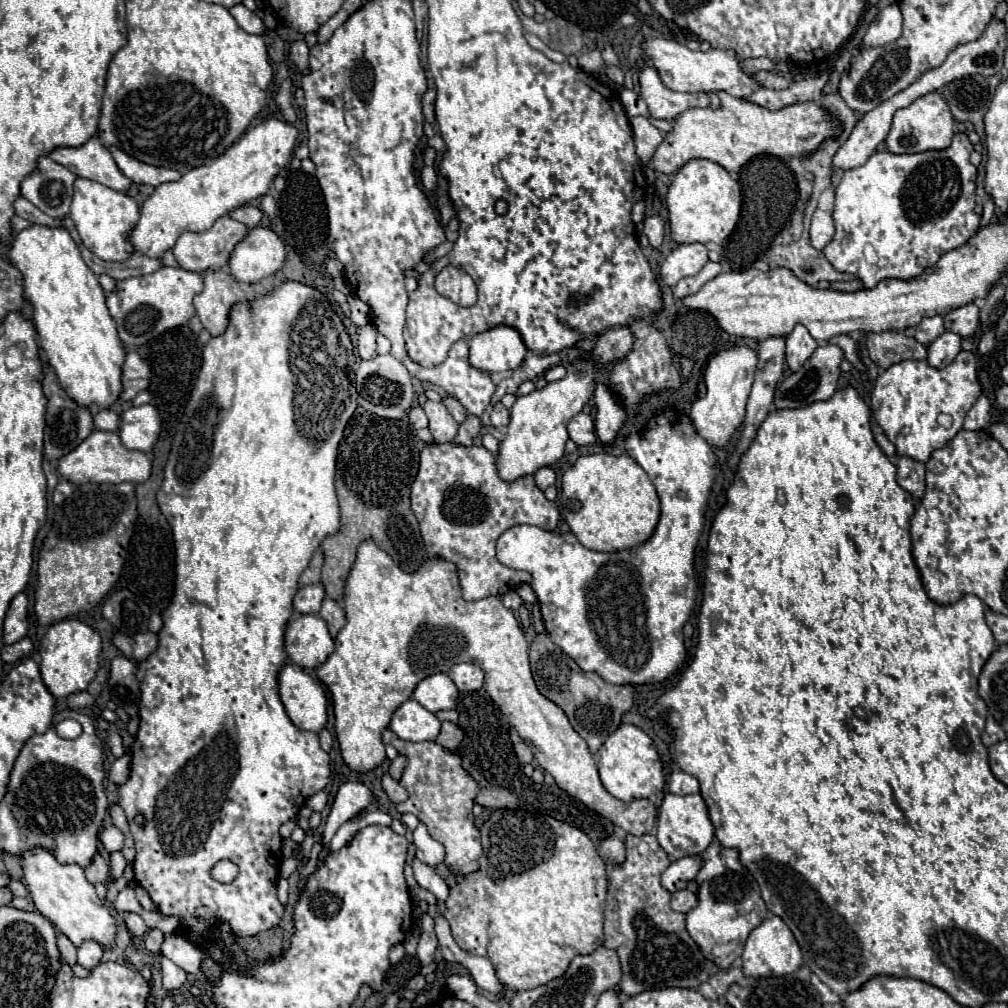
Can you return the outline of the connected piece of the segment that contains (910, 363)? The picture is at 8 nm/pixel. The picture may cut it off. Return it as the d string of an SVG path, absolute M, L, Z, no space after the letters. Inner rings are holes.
M960 352L954 358L954 362L950 366L946 366L944 370L934 370L924 360L906 360L906 362L898 362L894 366L890 366L884 374L878 376L874 390L872 390L872 416L880 424L880 428L888 436L888 440L896 446L898 456L908 456L908 458L924 464L924 462L928 462L932 450L944 448L962 430L966 412L974 406L974 402L980 396L982 396L982 386L978 380L978 360L972 352ZM940 412L946 412L952 416L954 422L950 428L942 428L938 424L936 418Z

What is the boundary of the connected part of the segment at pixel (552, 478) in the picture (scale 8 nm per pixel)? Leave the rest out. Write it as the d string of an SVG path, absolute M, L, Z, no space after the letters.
M540 468L536 474L534 474L534 480L536 480L536 486L540 490L546 490L548 486L552 486L556 482L556 472L552 468Z

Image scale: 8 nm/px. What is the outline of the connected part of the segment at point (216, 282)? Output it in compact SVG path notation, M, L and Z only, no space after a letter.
M224 268L218 272L206 272L204 290L194 298L196 314L212 336L226 332L230 310L238 302L248 302L248 296Z

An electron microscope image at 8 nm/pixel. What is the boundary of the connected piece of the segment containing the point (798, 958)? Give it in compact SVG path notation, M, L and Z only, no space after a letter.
M768 916L758 928L754 928L748 936L748 946L744 946L742 954L742 972L750 978L768 978L768 976L786 976L796 972L802 966L802 952L798 942L794 940L790 928L778 918Z

